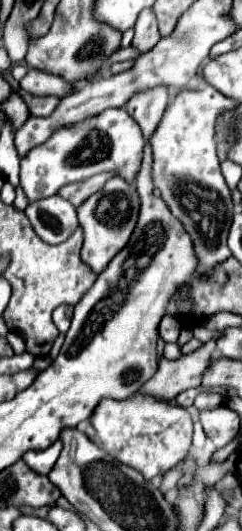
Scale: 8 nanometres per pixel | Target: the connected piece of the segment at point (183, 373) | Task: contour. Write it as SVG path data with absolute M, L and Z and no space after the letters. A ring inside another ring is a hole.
M217 337L203 343L197 351L189 355L181 355L177 359L161 359L157 373L151 377L147 385L141 387L141 393L153 395L157 399L173 401L181 391L199 387L203 373L211 367L213 351L217 351Z

